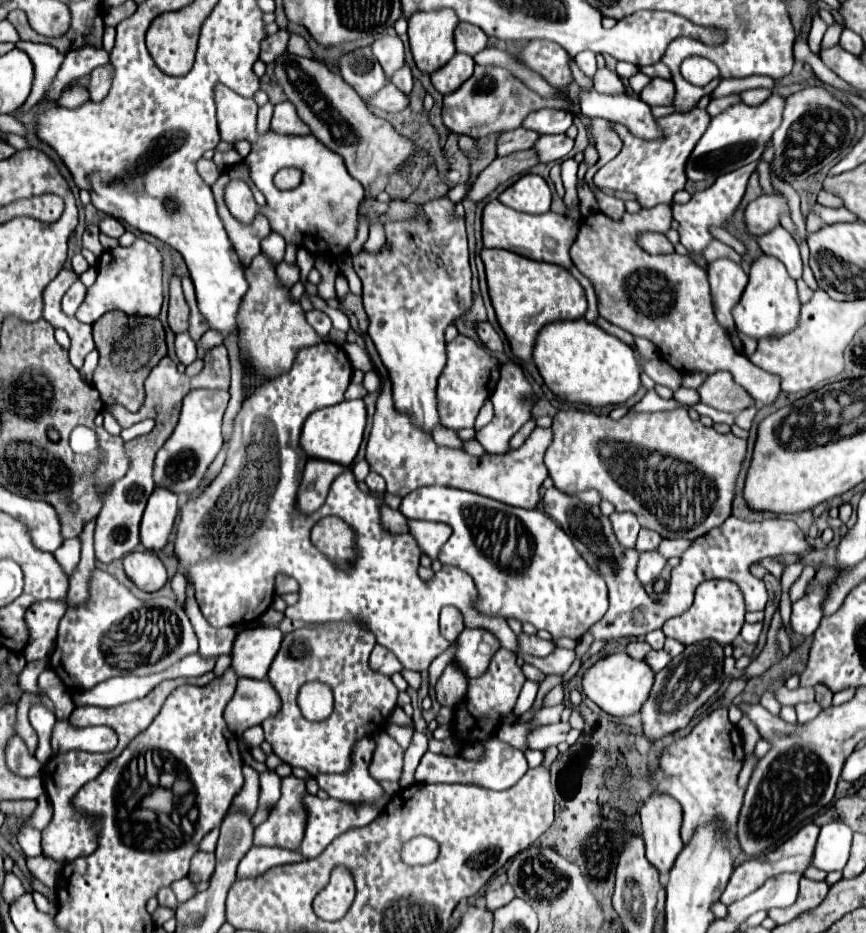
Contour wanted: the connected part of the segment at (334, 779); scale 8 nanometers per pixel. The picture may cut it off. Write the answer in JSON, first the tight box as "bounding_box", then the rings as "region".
{"bounding_box":[316,738,386,804],"region":[[[372,738],[360,740],[360,744],[356,744],[356,752],[352,754],[352,772],[344,772],[344,776],[316,776],[320,790],[346,804],[380,802],[386,792],[368,772],[374,748],[376,744]]]}

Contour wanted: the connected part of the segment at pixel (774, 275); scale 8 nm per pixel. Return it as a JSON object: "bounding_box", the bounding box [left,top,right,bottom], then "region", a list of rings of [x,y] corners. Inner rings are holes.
{"bounding_box":[734,256,800,342],"region":[[[760,256],[750,268],[750,280],[740,298],[740,304],[734,308],[734,322],[736,330],[744,336],[760,342],[762,338],[782,338],[800,322],[800,300],[796,282],[788,276],[784,264],[772,260],[772,256]]]}

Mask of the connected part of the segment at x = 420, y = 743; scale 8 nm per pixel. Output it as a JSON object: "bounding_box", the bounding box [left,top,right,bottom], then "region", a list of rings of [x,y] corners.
{"bounding_box":[400,734,428,788],"region":[[[414,734],[410,748],[404,752],[404,776],[400,780],[402,788],[414,782],[414,770],[426,752],[426,742],[428,742],[428,738],[424,734]]]}

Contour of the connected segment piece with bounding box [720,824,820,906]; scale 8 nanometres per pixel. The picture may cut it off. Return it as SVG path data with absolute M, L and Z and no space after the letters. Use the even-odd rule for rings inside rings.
M806 824L804 828L800 828L790 840L786 840L780 848L776 848L774 852L770 852L768 856L760 856L760 860L746 860L744 864L740 864L738 868L734 868L732 876L730 876L730 882L720 898L722 904L730 906L732 902L752 894L754 890L760 888L760 884L764 884L768 878L772 876L778 876L778 874L784 874L784 872L798 872L798 874L804 874L810 864L812 864L812 858L814 858L814 848L816 848L816 838L818 838L818 832L820 828L816 824Z

